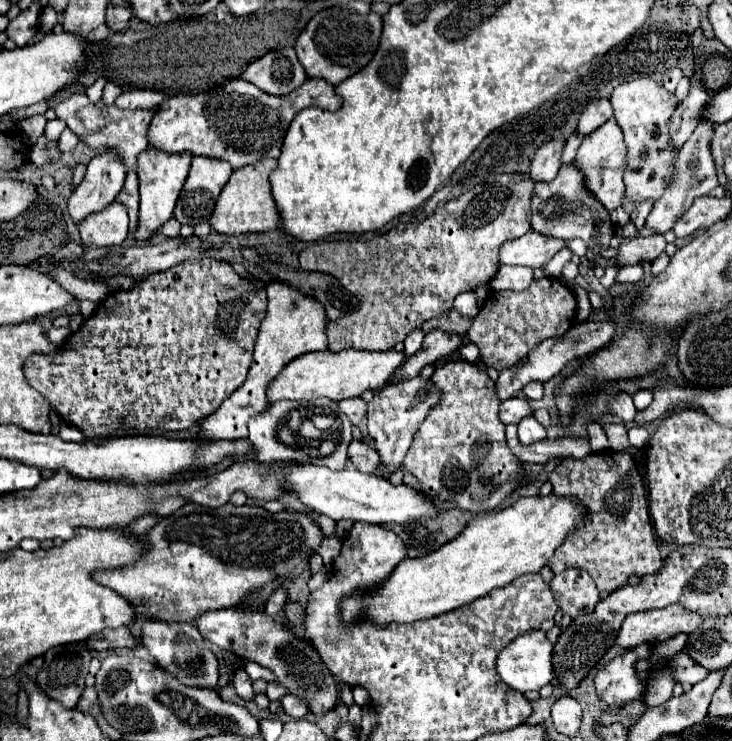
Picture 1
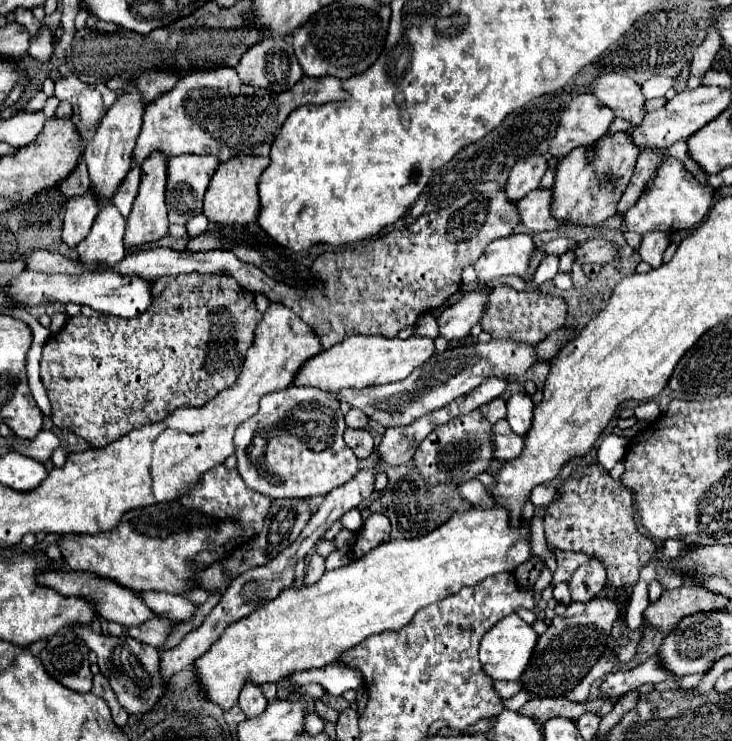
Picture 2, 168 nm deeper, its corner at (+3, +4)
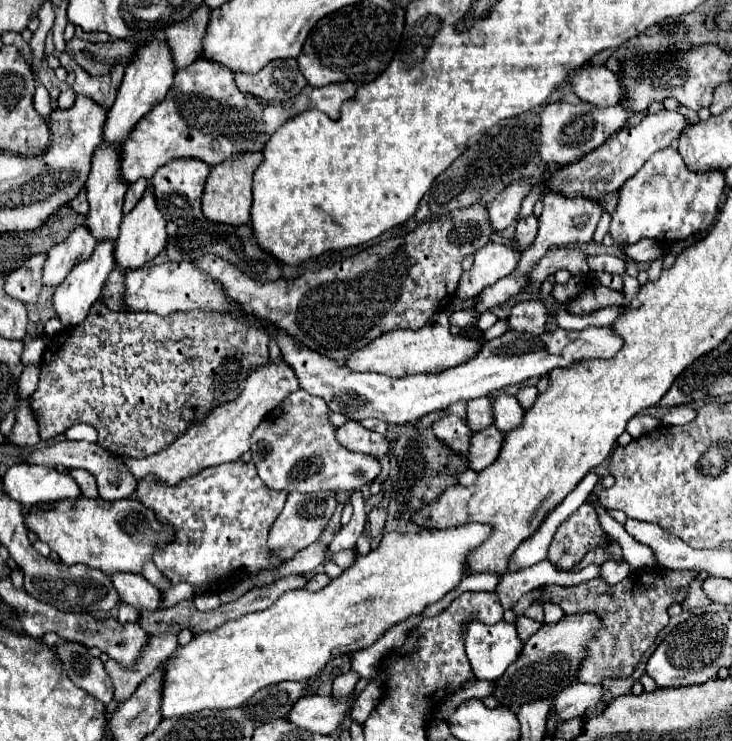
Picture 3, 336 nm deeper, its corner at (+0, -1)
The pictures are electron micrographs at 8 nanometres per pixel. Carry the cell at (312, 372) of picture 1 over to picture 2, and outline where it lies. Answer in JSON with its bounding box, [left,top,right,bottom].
[293,336,433,394]

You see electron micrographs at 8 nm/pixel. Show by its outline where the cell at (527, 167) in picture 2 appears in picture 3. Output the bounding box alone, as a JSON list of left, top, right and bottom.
[486,179,532,231]

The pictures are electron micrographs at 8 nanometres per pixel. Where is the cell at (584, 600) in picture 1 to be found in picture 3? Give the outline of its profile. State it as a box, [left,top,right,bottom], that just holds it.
[600,559,630,585]

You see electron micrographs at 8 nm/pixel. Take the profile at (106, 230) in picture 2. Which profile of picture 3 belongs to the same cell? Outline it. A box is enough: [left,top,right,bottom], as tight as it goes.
[52,245,116,329]

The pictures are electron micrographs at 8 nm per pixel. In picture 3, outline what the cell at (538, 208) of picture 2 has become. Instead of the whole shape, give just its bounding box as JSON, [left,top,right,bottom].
[512,215,538,253]

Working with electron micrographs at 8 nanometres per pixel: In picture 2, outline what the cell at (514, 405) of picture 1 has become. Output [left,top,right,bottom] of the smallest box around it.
[479,398,507,424]

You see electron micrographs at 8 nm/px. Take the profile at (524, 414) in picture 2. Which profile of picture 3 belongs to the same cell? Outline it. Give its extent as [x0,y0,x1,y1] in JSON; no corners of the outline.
[492,395,524,433]

